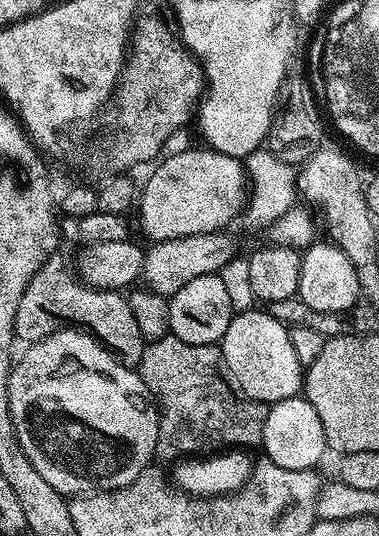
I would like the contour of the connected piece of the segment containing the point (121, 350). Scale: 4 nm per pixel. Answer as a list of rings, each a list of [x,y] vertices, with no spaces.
[[[56,253],[43,262],[37,273],[33,273],[17,305],[16,340],[23,342],[24,339],[24,344],[30,345],[52,335],[54,331],[78,329],[94,335],[120,363],[132,369],[138,368],[145,340],[141,329],[137,329],[133,309],[129,309],[127,295],[92,287],[80,278],[72,264],[71,267],[62,253]]]

